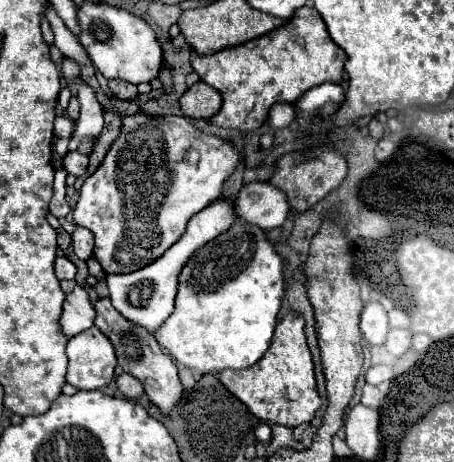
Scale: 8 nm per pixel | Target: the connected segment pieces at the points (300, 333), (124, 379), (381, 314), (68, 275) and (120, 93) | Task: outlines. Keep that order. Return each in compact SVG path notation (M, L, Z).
M289 312L275 328L273 342L265 356L247 370L225 370L217 374L223 386L239 398L253 416L263 422L295 428L309 424L321 408L317 380L313 370L313 356L305 336L305 318L299 312Z
M121 374L117 376L117 388L123 392L125 398L131 398L131 400L137 400L141 394L143 394L143 384L135 378L135 376L129 376L129 374Z
M369 300L361 312L361 332L365 336L365 340L375 346L375 344L383 344L385 342L385 334L389 330L389 320L387 320L387 312L385 308L375 302Z
M59 254L57 260L55 260L55 276L59 280L73 280L75 272L77 272L75 264L71 260L67 260L63 254Z
M109 80L109 90L113 92L113 96L117 96L121 100L135 100L137 98L137 86L133 86L129 82Z

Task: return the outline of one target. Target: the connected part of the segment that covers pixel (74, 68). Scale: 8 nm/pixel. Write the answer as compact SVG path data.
M65 58L65 60L63 60L63 66L61 66L61 74L63 74L65 82L67 82L67 84L71 84L71 82L79 76L79 66L77 66L77 62L73 62L73 60Z

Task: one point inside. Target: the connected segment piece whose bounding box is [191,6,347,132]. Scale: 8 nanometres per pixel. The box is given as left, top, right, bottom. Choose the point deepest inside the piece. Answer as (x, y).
(281, 66)

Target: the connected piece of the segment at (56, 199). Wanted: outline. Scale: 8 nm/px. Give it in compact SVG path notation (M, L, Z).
M59 166L55 172L55 192L53 192L53 198L49 204L51 214L59 220L63 220L71 212L71 208L65 200L65 178L67 178L67 170L63 166Z

